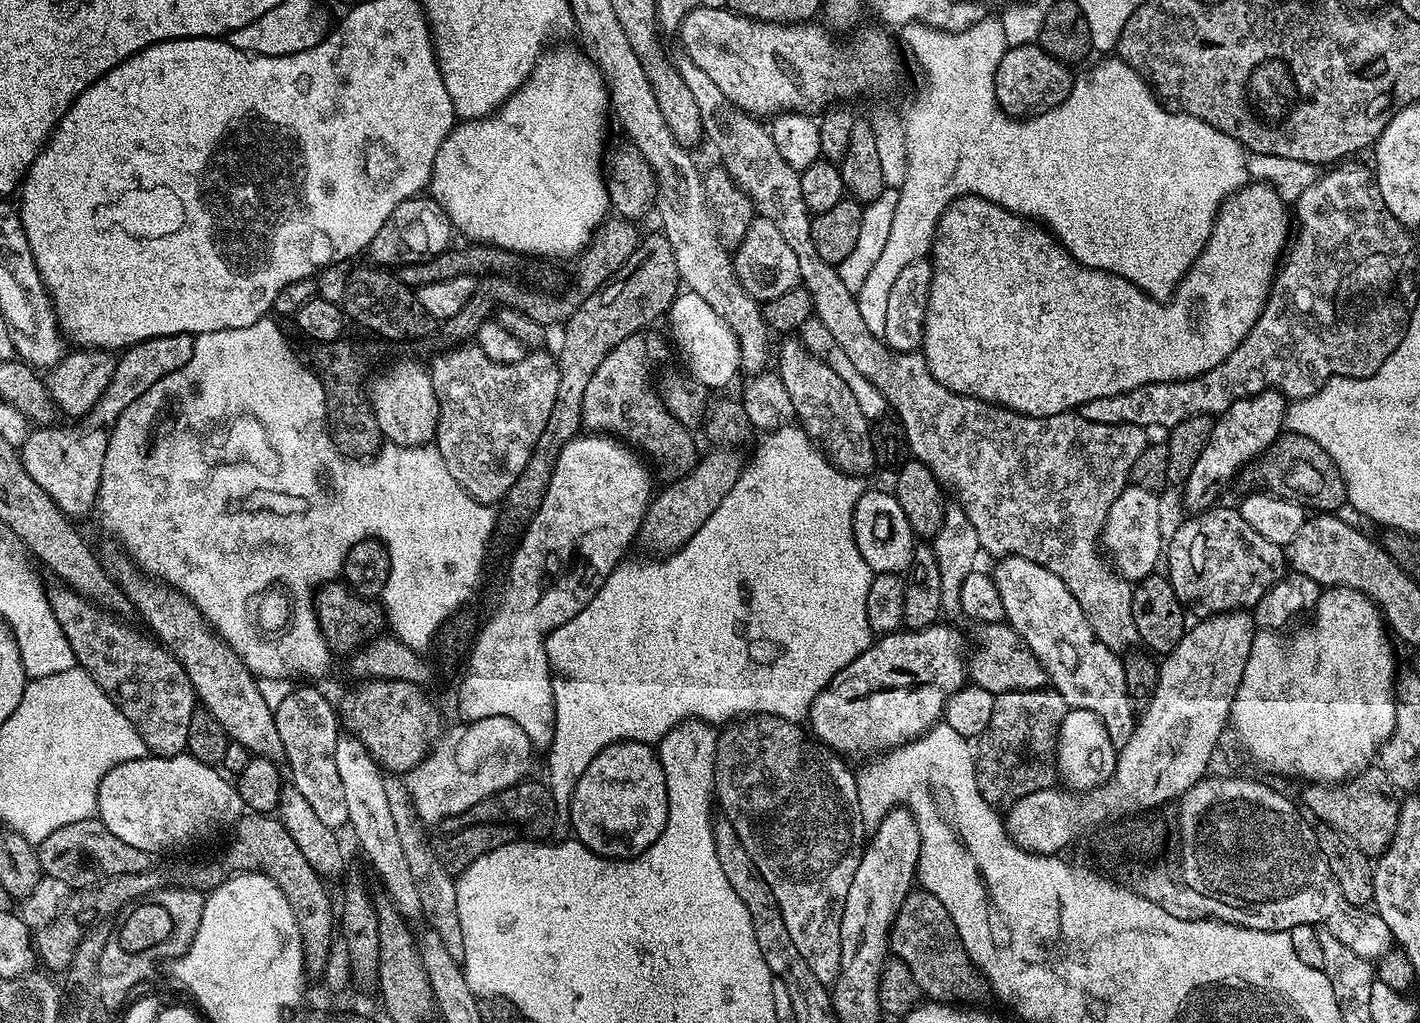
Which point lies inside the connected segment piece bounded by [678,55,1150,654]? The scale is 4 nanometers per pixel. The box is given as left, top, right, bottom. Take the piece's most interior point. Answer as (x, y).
(1037, 487)

